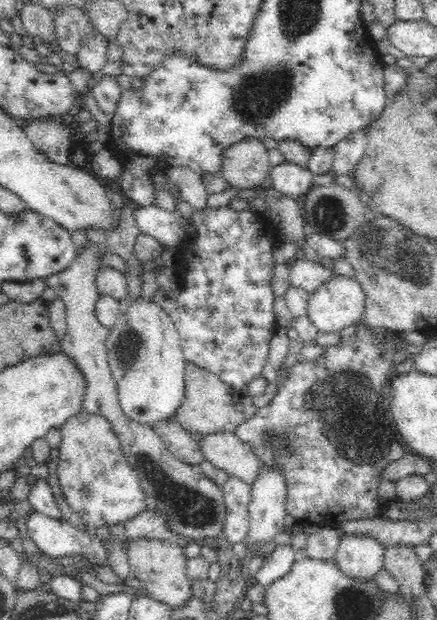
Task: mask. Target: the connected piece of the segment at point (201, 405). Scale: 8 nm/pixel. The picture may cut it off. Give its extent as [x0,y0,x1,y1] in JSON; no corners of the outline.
[175,363,259,437]

